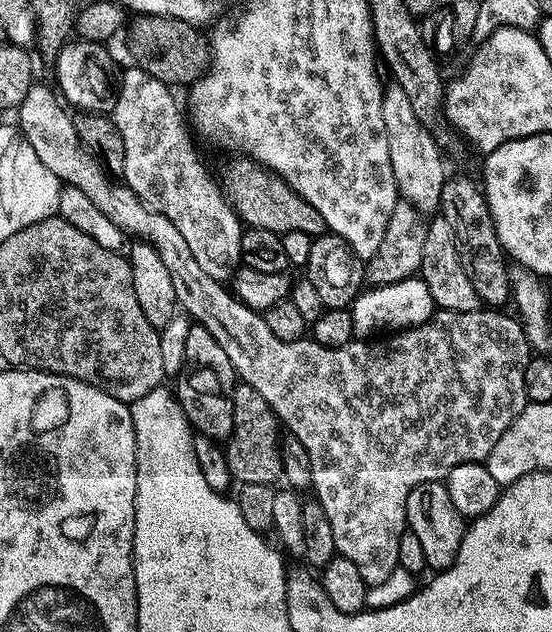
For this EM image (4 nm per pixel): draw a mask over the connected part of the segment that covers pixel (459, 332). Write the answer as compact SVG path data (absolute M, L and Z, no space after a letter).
M41 84L30 86L28 96L24 96L24 100L16 108L16 115L18 114L16 125L28 140L28 144L32 144L36 156L40 156L40 164L44 164L44 168L50 169L52 176L59 178L66 186L80 188L80 192L84 192L84 196L88 196L88 200L92 200L92 204L96 204L96 208L100 208L100 212L104 212L104 216L108 216L108 220L112 220L122 229L123 235L135 236L137 239L151 242L160 252L160 260L164 260L164 265L167 266L168 273L172 276L172 285L176 287L176 300L179 307L189 314L197 325L208 328L208 332L212 332L212 336L216 336L220 348L224 348L224 352L228 352L228 360L232 360L235 375L241 381L247 382L252 388L256 388L256 392L260 392L260 396L264 396L264 400L268 400L268 404L274 409L274 416L277 421L283 427L286 425L285 429L288 433L294 436L296 440L300 440L305 451L308 452L308 458L311 461L310 486L314 490L312 494L323 506L324 513L328 516L337 553L343 558L352 560L352 564L356 564L356 569L359 570L360 576L364 576L367 587L384 584L384 580L388 580L388 576L392 576L392 572L399 569L400 536L408 529L406 525L408 492L412 492L412 488L416 488L416 484L445 480L448 472L452 472L452 468L456 468L456 464L464 464L465 462L485 463L486 457L490 455L493 446L496 445L496 440L500 440L500 436L504 436L508 424L512 424L512 420L516 420L518 413L526 407L524 372L532 357L532 347L530 341L526 338L526 334L522 331L521 321L514 316L509 318L508 315L502 314L506 312L499 312L494 308L479 308L472 312L438 310L423 326L412 326L408 330L397 331L393 336L387 337L390 338L387 342L378 342L382 340L351 340L347 346L328 348L321 346L316 341L307 340L305 337L295 342L280 340L268 328L268 324L259 311L248 309L242 301L234 297L227 287L225 290L221 286L223 283L219 279L208 276L208 272L204 272L204 268L200 268L200 264L196 264L196 256L192 256L192 251L189 250L188 243L184 241L184 236L180 236L180 231L172 225L172 220L168 220L168 216L157 214L149 206L145 206L130 191L129 186L111 178L102 169L96 159L80 144L80 136L76 136L71 111L64 105L63 99L53 89L51 90L46 86L41 86Z

